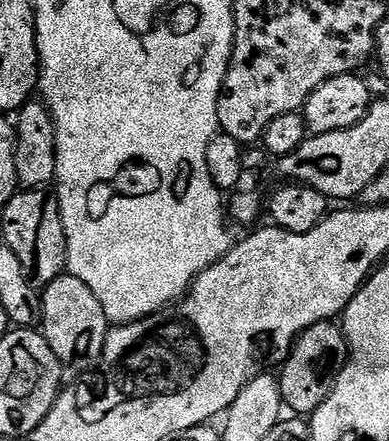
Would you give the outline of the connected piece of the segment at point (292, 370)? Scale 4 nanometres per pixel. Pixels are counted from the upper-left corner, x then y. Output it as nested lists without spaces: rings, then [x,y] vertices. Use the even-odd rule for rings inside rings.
[[[320,321],[303,331],[279,369],[281,404],[293,415],[312,415],[331,395],[337,376],[349,360],[349,341],[345,330],[333,321]]]

